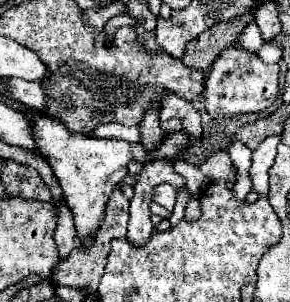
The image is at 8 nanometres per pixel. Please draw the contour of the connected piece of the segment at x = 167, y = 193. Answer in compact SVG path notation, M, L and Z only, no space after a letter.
M169 183L157 185L157 187L153 189L153 201L171 211L173 205L175 205L175 187L171 187Z

